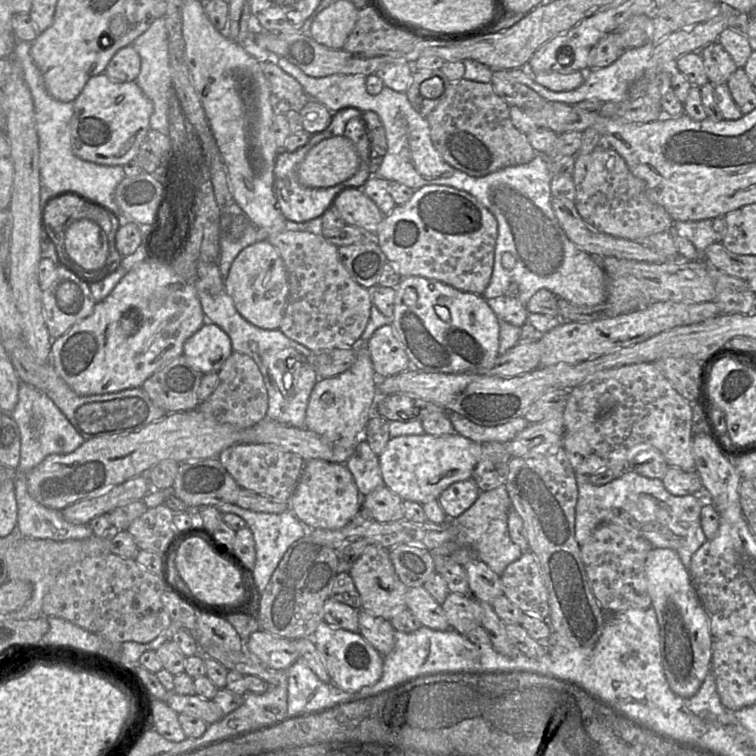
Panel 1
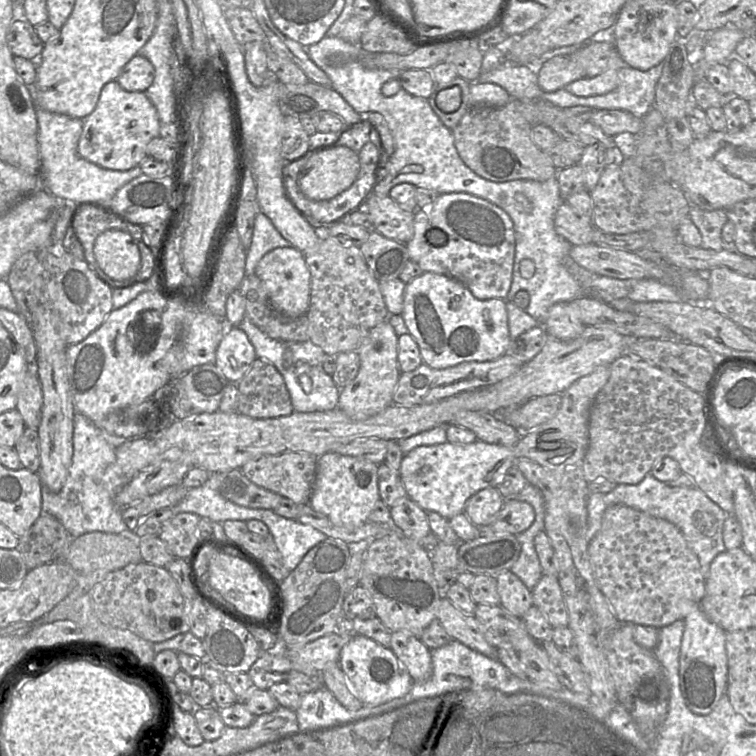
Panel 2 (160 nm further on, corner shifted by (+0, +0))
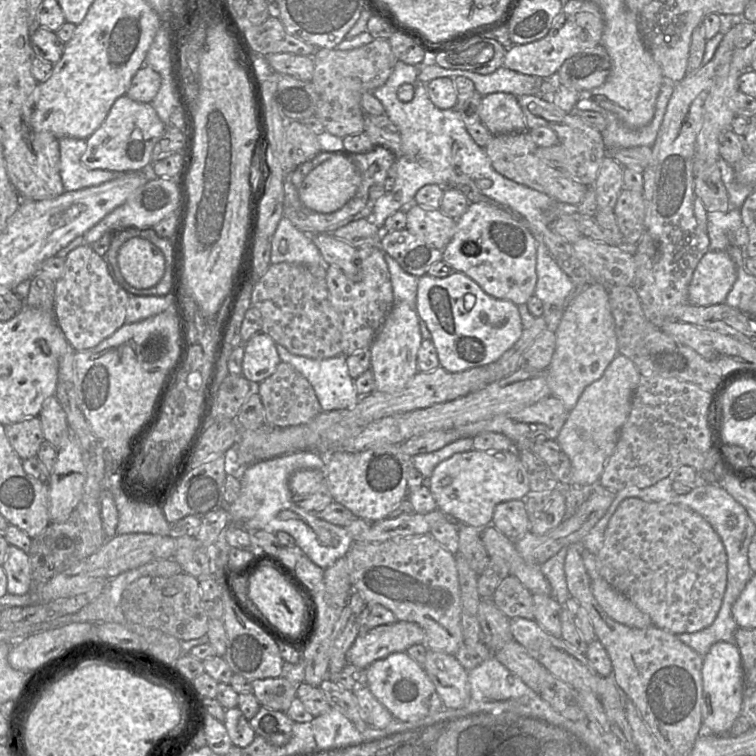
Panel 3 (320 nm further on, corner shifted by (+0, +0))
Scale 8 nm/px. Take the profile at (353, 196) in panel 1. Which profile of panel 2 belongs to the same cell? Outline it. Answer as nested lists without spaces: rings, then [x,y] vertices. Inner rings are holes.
[[[371,194],[359,210],[371,216],[374,230],[383,236],[402,243],[412,239],[415,212],[403,209],[391,197]]]

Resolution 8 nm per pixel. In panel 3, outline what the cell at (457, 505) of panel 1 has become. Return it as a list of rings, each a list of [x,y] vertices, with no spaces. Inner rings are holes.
[[[510,500],[496,505],[491,525],[512,541],[530,532],[529,519],[523,500]]]

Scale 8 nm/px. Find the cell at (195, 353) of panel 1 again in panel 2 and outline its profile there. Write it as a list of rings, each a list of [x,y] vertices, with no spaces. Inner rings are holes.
[[[232,327],[224,335],[216,350],[213,363],[231,383],[237,383],[257,359],[255,350],[246,333]]]

